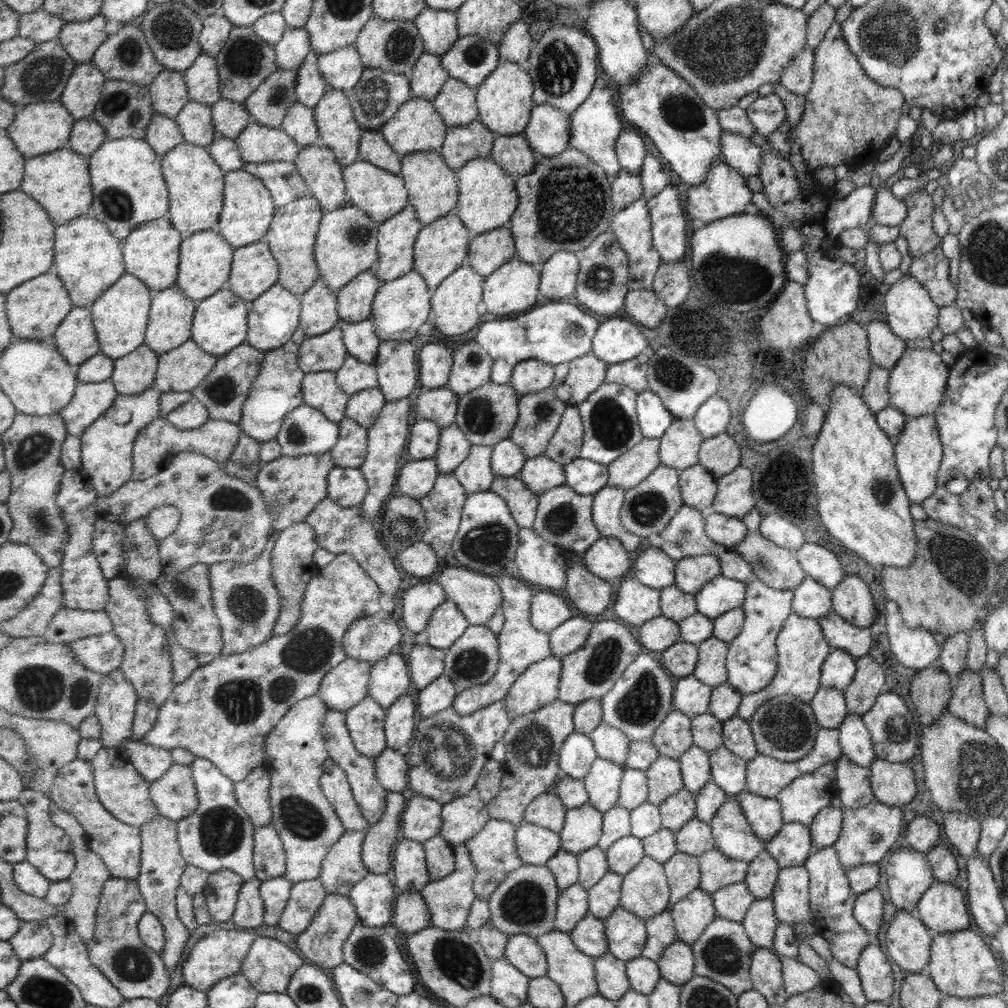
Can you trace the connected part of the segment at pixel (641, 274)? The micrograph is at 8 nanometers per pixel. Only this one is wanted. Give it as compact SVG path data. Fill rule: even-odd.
M641 197L627 208L617 211L614 214L613 222L611 222L611 230L617 235L623 250L626 250L630 257L630 278L632 279L630 290L654 291L654 278L663 262L662 255L654 246L654 233L648 200Z

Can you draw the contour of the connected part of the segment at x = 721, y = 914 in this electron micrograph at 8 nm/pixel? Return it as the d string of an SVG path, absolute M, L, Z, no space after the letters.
M744 881L727 885L713 893L714 909L719 918L741 923L755 898Z

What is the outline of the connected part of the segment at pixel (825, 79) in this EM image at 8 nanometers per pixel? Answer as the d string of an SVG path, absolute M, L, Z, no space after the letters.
M833 22L822 42L815 46L811 88L804 94L803 112L799 122L787 132L790 144L799 147L802 163L808 172L817 166L844 164L855 171L875 160L887 139L894 135L898 118L902 115L902 94L881 86L863 73L855 55L847 49L841 24Z

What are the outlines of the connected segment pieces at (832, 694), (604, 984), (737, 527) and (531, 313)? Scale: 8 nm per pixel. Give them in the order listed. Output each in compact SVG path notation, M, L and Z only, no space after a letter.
M818 688L808 702L819 728L837 728L848 713L841 690Z
M611 952L596 960L596 978L599 993L613 1002L626 997L631 989L627 975L627 962L615 957Z
M713 512L705 519L705 532L715 543L726 547L737 545L745 535L742 520Z
M554 300L517 314L515 320L491 320L484 322L471 338L477 341L494 358L492 382L509 384L514 368L529 359L541 360L551 365L562 365L592 352L594 336L599 320L583 312L577 302Z

